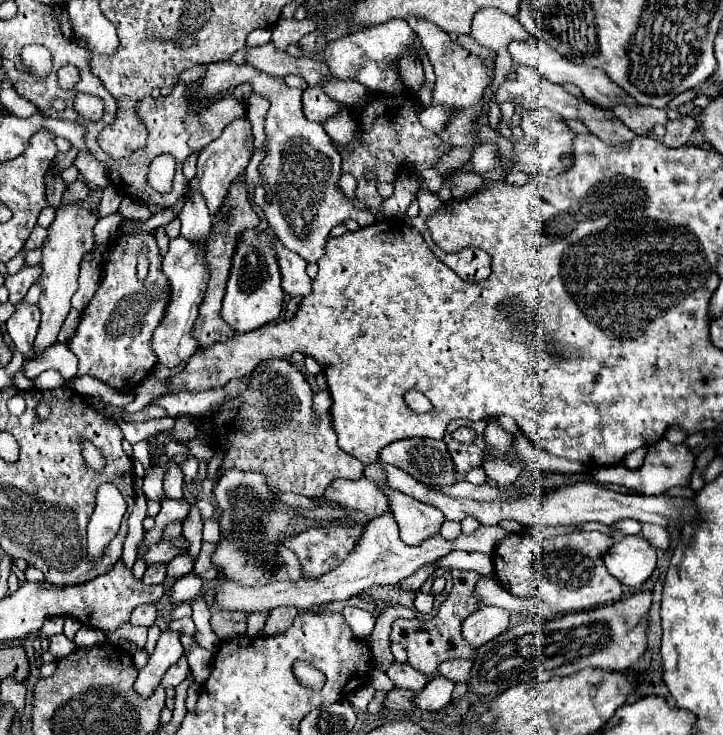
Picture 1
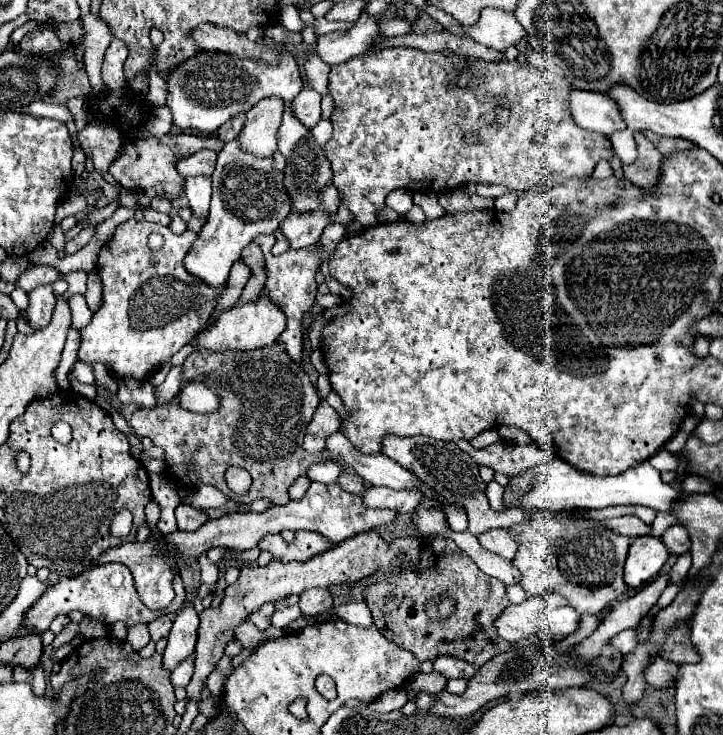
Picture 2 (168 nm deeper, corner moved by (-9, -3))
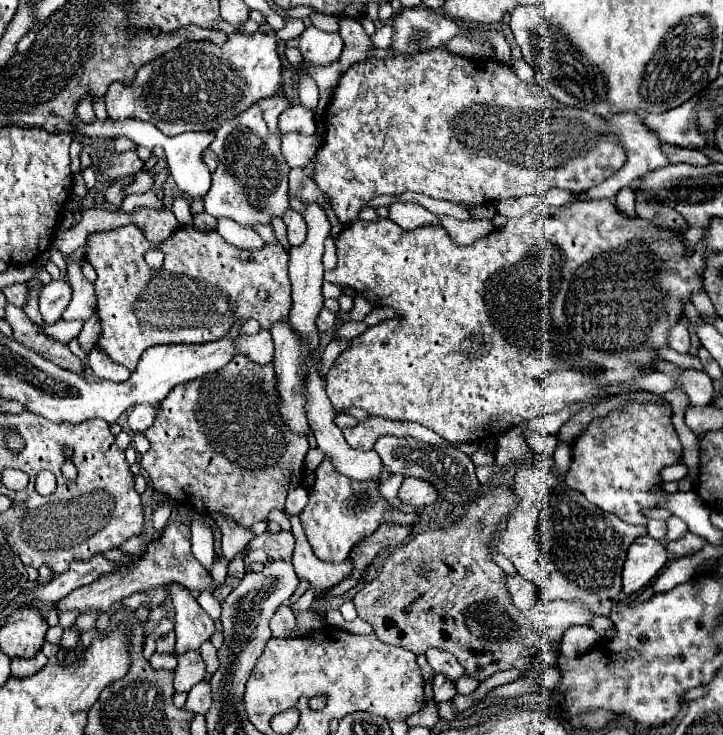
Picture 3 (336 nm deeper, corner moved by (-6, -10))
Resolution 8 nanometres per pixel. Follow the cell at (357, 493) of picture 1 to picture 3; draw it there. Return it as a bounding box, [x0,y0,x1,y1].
[398,478,438,508]

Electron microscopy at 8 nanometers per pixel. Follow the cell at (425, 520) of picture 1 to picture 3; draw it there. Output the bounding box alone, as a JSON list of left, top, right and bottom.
[508,576,538,612]

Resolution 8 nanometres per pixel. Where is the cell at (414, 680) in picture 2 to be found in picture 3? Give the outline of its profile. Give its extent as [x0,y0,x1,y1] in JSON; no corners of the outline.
[434,674,456,702]

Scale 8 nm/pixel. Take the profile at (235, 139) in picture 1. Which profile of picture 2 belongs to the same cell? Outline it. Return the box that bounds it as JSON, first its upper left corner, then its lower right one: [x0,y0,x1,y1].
[237,99,281,157]

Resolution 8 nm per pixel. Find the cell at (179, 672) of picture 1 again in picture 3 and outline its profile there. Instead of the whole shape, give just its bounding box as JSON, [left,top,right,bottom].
[174,650,206,692]

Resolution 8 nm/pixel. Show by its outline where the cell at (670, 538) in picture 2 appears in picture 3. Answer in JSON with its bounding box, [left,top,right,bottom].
[666,532,706,558]

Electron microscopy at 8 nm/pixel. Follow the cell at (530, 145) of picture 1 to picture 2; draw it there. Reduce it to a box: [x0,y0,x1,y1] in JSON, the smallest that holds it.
[325,47,611,227]

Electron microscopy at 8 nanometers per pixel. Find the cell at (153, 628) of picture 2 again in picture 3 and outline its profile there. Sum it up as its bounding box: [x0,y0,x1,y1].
[158,632,176,654]

